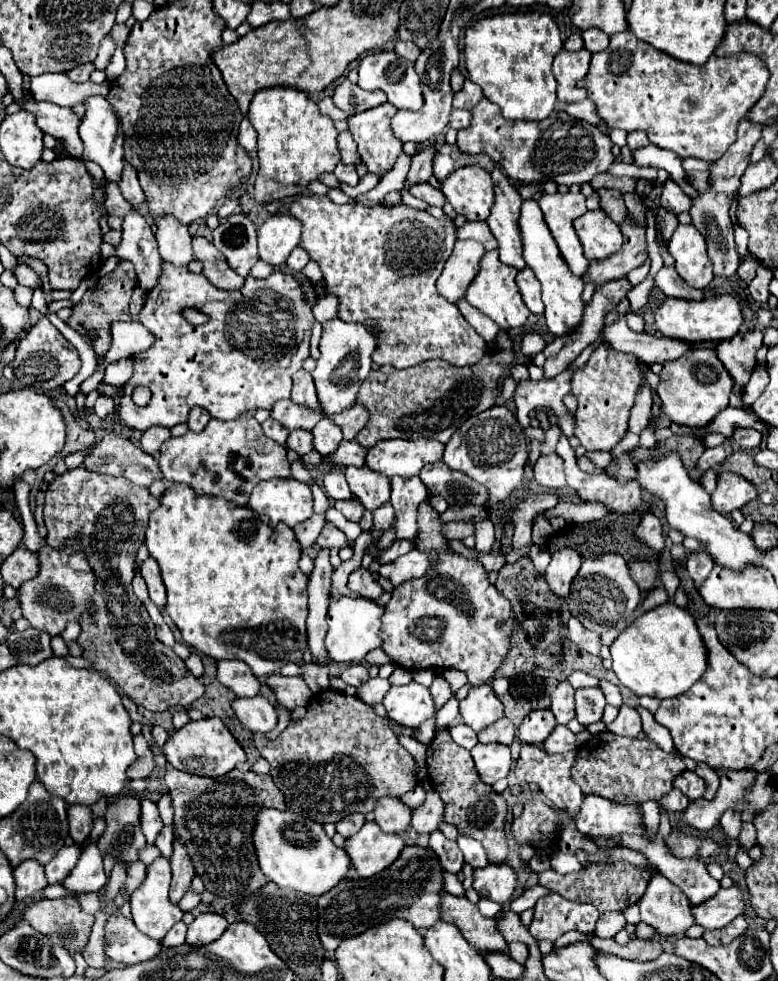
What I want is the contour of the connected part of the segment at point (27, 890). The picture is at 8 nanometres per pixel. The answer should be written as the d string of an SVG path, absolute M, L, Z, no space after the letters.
M33 860L21 862L13 870L13 876L15 876L15 900L17 902L23 902L25 898L41 892L47 886L43 866L39 862L33 862Z

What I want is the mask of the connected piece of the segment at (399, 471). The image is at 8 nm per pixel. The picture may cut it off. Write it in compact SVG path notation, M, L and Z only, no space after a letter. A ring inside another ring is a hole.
M429 438L385 440L369 448L367 466L385 476L417 476L425 464L441 460L443 444Z

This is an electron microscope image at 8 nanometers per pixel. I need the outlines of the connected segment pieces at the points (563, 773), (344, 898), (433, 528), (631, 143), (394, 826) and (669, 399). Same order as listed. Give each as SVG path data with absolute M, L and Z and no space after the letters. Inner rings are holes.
M523 744L521 746L521 754L519 754L519 760L515 764L515 776L519 782L525 782L525 784L531 784L535 782L539 786L539 790L563 812L567 812L569 816L573 816L585 794L579 790L579 786L571 780L571 766L575 762L575 754L577 750L571 750L571 752L565 752L565 754L547 754L541 746L535 746L535 744Z
M407 846L403 854L381 874L373 878L357 878L339 882L329 894L319 896L317 934L325 950L335 950L341 940L363 934L391 918L403 918L417 930L427 930L439 920L439 900L443 888L443 870L431 848Z
M427 502L419 506L417 524L421 530L417 542L423 542L423 550L441 552L441 562L427 576L403 582L393 590L381 618L381 648L393 664L409 672L455 668L465 672L469 686L489 684L509 652L513 606L489 582L487 570L477 560L449 552L449 542L441 536L439 514Z
M629 132L629 136L627 136L627 146L629 146L631 150L643 148L643 146L647 146L647 144L649 144L649 138L647 138L645 132Z
M379 798L373 810L375 822L383 832L403 832L411 822L411 808L407 808L399 798Z
M697 348L675 362L665 362L659 378L661 382L659 382L657 394L663 402L661 408L675 424L707 426L729 404L733 380L723 368L721 360L717 360L717 354L713 348Z

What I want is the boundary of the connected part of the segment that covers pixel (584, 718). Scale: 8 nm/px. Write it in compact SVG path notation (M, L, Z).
M581 688L575 692L577 702L577 720L581 724L593 724L599 722L605 708L605 696L599 688Z

